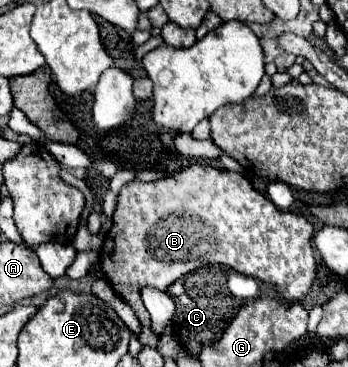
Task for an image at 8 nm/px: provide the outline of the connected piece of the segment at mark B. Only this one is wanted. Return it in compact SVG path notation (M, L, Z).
M190 165L174 177L140 183L130 181L118 193L118 205L114 211L114 225L108 233L103 249L100 249L100 267L106 275L112 289L130 305L140 321L140 343L144 347L158 347L160 335L150 327L150 313L146 311L140 293L144 287L156 287L166 291L174 281L178 281L184 273L194 271L204 265L228 265L238 273L252 275L260 281L268 281L278 287L278 293L296 301L310 291L310 285L316 277L316 261L312 251L312 235L314 227L304 215L296 215L290 211L280 211L264 195L260 195L242 175L220 171L210 165Z

